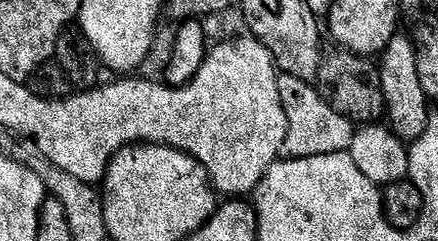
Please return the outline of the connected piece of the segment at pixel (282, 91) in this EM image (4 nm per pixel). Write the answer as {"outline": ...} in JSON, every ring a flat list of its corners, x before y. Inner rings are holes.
{"outline":[[283,73,277,74,276,80,278,81,278,95,282,97,282,105,286,109,288,122,283,158,322,157,323,154,349,150,354,124,346,117,342,117,342,113,335,111,312,83]]}

